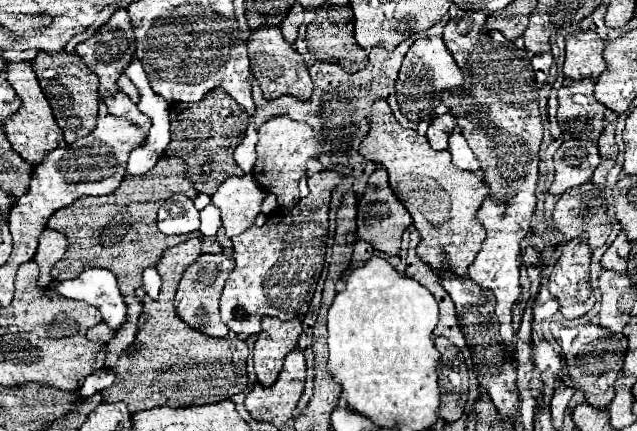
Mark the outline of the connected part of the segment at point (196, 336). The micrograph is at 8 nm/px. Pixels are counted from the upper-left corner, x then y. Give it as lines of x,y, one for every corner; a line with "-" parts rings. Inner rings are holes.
195,237
189,239
187,243
175,245
171,249
167,249
161,257
161,261
157,263
157,271
163,279
161,285
161,293
157,299
143,299
143,311
147,315
147,321
141,325
135,341
121,353
117,365
113,367
115,371
115,381
109,389
103,389
101,395
107,403
115,403
115,401
125,401
129,413
137,413
149,407
159,407
159,405
169,405
169,407
191,407
191,405
207,405
207,403
217,403
217,393
221,393
221,401
223,399
231,399
233,395
241,393
247,387
247,343
241,341
237,335
229,335
225,339
217,339
217,337
209,337
203,335
201,331
191,329
189,325
185,325
177,313
175,313
175,293
177,293
177,285
181,281
181,273
193,265
193,261
197,261
197,257
203,253
203,237
-
233,377
241,377
241,381
237,381
237,389
233,389
-
217,381
221,381
221,385
225,385
225,389
221,389
221,385
217,385

